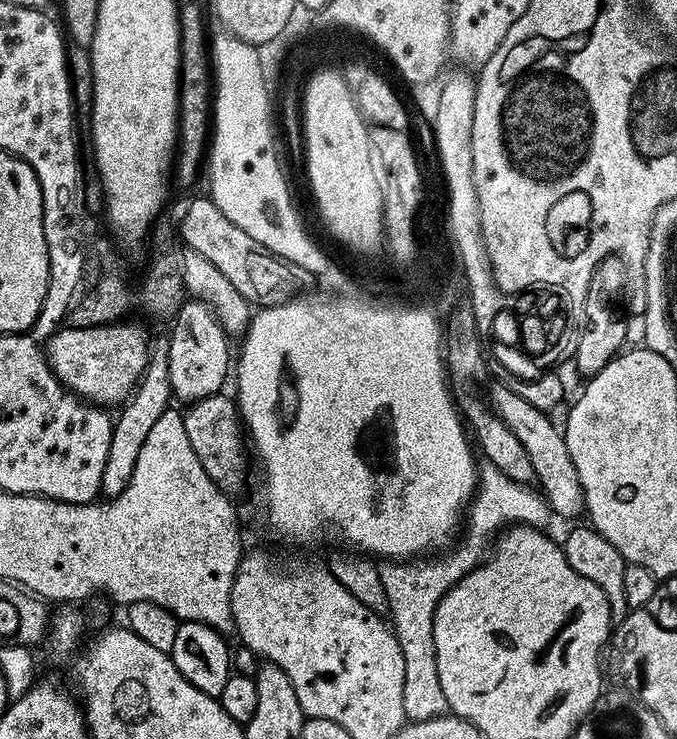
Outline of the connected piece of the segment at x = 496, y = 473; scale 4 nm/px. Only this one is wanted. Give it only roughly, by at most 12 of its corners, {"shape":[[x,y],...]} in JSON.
{"shape":[[481,463],[464,524],[443,554],[379,565],[402,646],[405,721],[449,711],[438,602],[484,563],[500,531],[546,530],[537,491]]}

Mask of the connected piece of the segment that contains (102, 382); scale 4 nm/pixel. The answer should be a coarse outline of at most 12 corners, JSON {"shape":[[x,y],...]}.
{"shape":[[136,324],[61,327],[52,373],[97,406],[123,405],[148,364]]}

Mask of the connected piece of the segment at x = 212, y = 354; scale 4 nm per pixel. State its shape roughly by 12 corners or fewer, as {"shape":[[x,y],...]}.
{"shape":[[188,300],[167,347],[173,397],[219,393],[232,357],[211,308]]}

